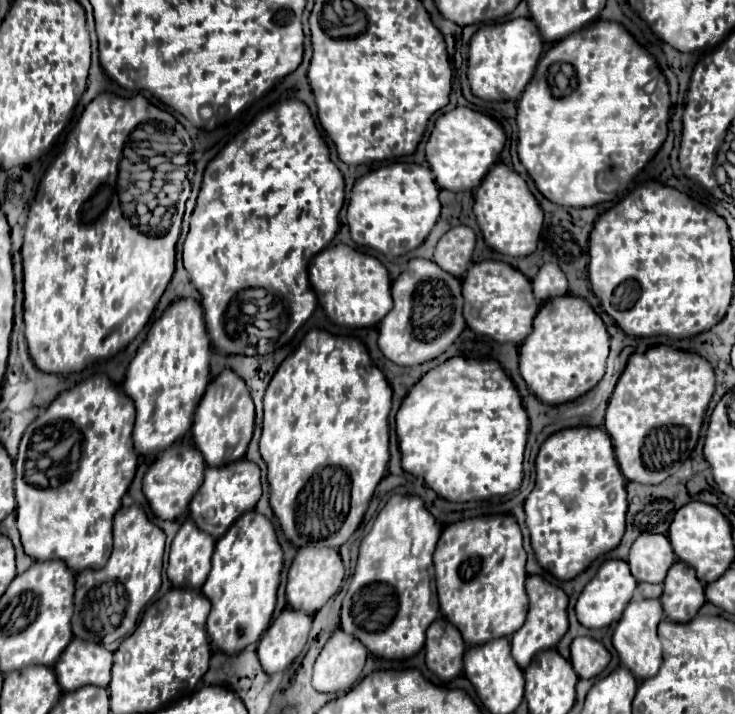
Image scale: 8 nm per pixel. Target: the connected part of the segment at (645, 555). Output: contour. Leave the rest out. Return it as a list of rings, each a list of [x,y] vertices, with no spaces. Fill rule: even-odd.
[[[640,534],[630,548],[630,572],[638,582],[662,584],[668,568],[676,562],[670,540],[664,534]]]

